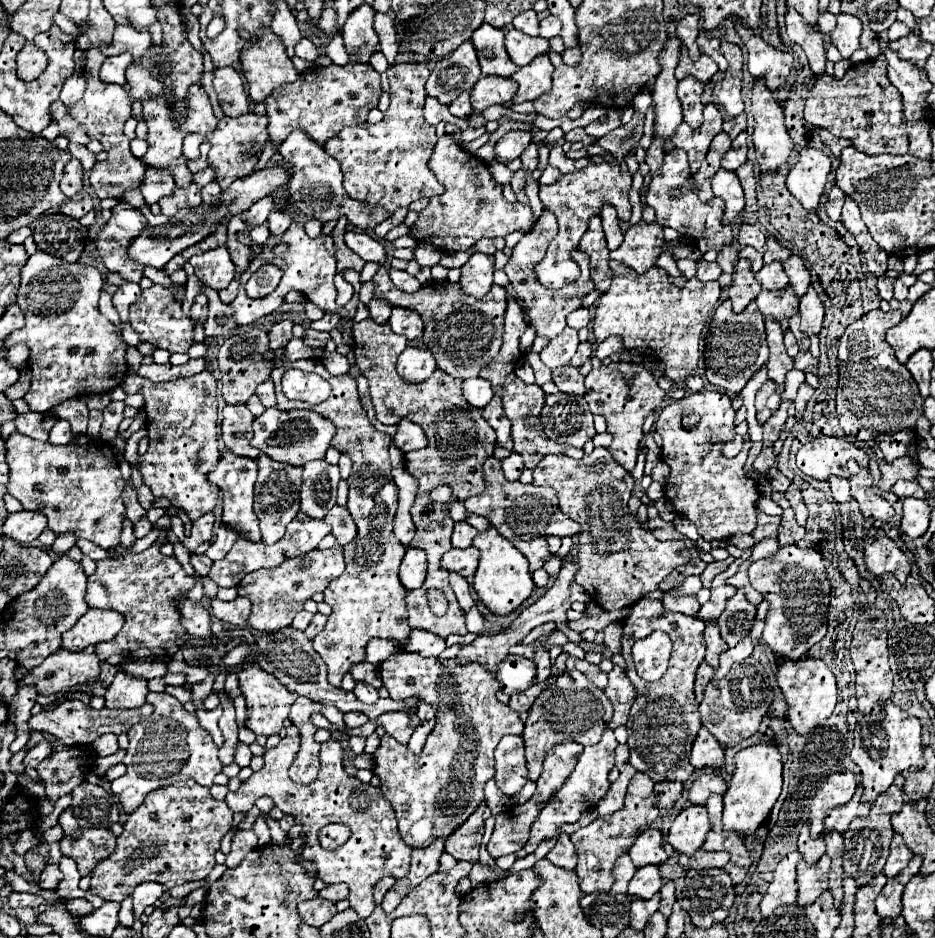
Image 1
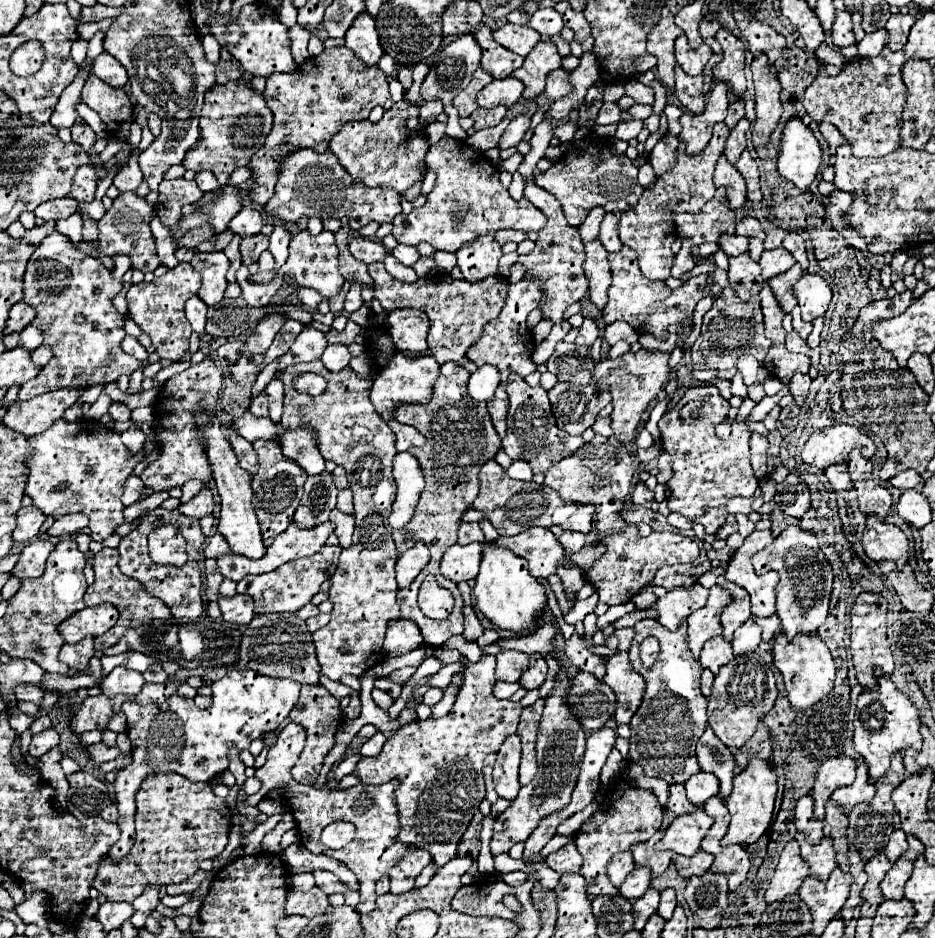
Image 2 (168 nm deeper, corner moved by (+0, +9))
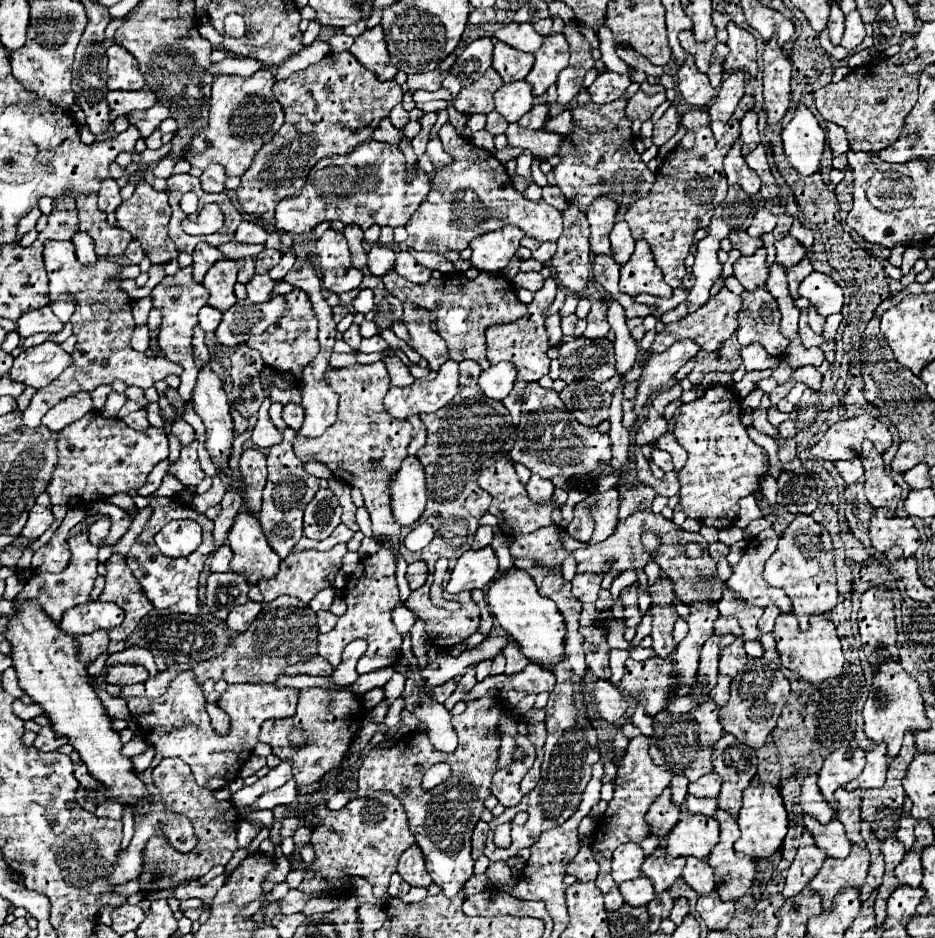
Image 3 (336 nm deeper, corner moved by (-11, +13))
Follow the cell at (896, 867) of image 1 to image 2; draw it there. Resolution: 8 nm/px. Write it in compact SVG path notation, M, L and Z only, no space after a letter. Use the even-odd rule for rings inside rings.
M895 829L883 853L887 855L887 859L889 859L891 863L895 863L895 861L905 853L905 847L907 847L907 835L905 835L901 829Z

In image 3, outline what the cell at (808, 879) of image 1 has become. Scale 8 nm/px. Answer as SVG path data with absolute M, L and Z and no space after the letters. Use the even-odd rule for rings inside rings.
M804 815L804 825L806 825L808 831L812 831L816 845L820 849L824 849L830 857L838 857L838 859L848 857L848 853L850 853L850 841L846 839L844 825L836 819L836 815L826 825L820 825L810 815Z

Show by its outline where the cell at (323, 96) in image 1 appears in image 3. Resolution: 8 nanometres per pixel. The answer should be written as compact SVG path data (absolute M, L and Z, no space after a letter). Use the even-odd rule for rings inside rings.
M348 51L344 53L332 53L326 55L320 63L310 65L304 71L292 73L288 79L276 81L274 83L274 95L276 99L282 103L286 121L280 127L280 131L268 141L264 143L264 147L260 147L260 151L254 155L250 169L240 177L240 187L236 189L238 201L242 205L242 211L246 211L248 215L254 215L270 225L274 225L274 209L280 203L280 199L292 197L292 195L300 195L306 179L308 179L308 171L324 157L328 155L348 155L348 151L354 151L356 145L364 143L364 141L372 141L374 129L378 127L378 123L390 115L390 111L402 103L402 87L396 81L378 81L376 75L372 75L372 71L366 71L356 59L352 59L352 55Z

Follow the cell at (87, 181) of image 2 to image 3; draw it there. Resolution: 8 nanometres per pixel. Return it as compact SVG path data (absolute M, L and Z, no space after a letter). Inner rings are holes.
M114 179L102 181L102 189L98 193L98 209L104 213L110 213L110 211L116 211L120 203L122 203L122 197L120 197L120 187L116 185L116 181Z

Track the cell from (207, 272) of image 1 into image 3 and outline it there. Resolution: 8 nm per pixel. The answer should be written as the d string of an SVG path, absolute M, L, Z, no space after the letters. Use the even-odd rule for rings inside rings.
M222 259L216 265L212 265L212 269L206 273L202 285L208 289L210 299L208 305L218 309L220 313L228 311L228 307L232 307L238 299L234 295L234 285L236 285L236 261L228 261Z

